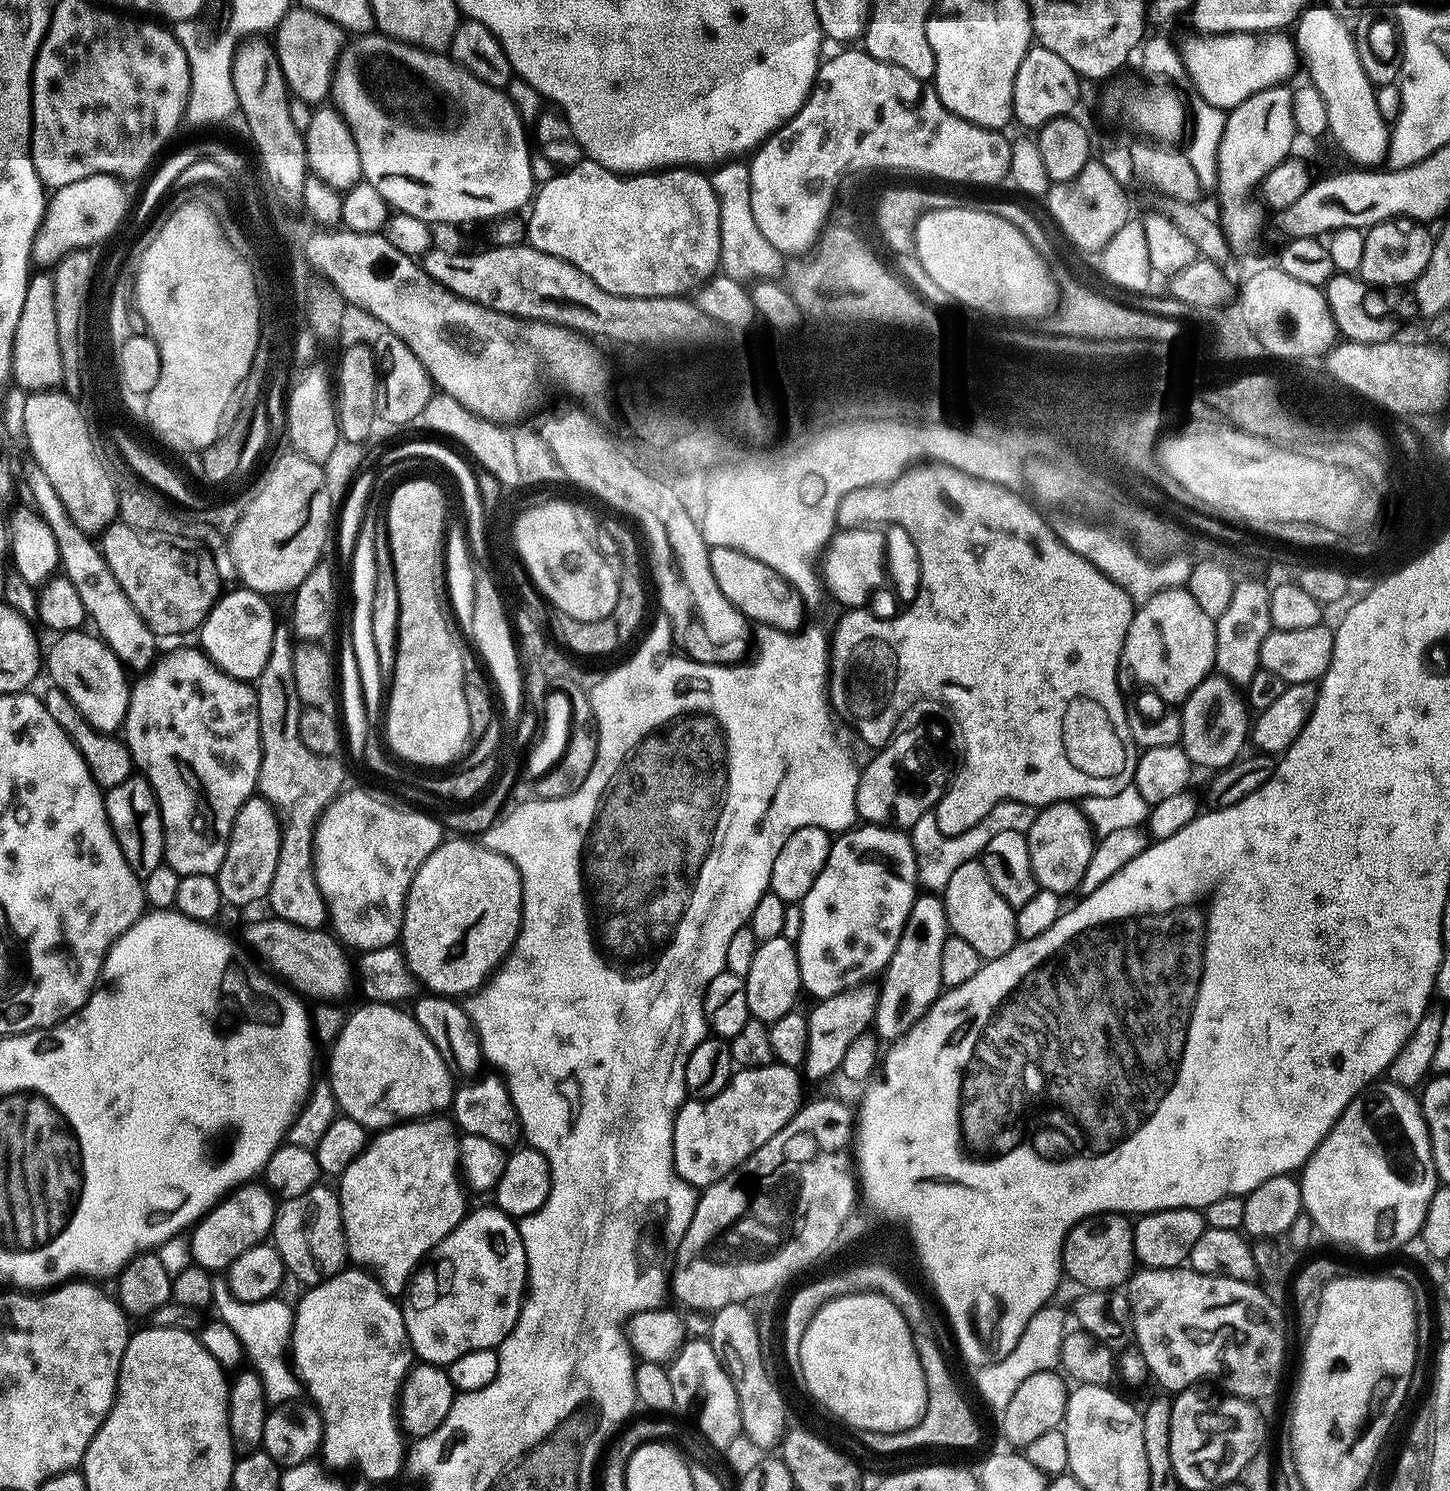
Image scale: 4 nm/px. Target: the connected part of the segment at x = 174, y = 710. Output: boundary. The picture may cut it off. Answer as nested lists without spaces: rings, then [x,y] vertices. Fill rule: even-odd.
[[[199,647],[176,648],[159,657],[139,678],[140,681],[131,685],[128,693],[128,713],[124,719],[122,739],[132,755],[133,765],[150,782],[160,807],[160,817],[164,827],[164,863],[181,876],[190,874],[210,874],[215,876],[222,866],[222,858],[226,858],[226,846],[230,838],[230,830],[234,826],[234,818],[238,810],[257,791],[260,778],[260,719],[258,718],[258,698],[256,689],[249,681],[239,680],[223,672],[215,662]]]

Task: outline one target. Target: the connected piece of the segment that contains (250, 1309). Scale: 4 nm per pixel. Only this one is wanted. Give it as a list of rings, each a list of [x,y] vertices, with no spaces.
[[[216,1278],[212,1282],[212,1304],[217,1308],[219,1319],[223,1320],[226,1326],[230,1326],[230,1330],[234,1330],[234,1334],[238,1334],[238,1342],[242,1342],[244,1353],[247,1361],[251,1364],[257,1376],[260,1377],[262,1386],[264,1387],[264,1397],[268,1400],[269,1405],[286,1404],[296,1402],[301,1399],[302,1385],[299,1375],[294,1371],[293,1365],[290,1363],[290,1345],[292,1342],[292,1321],[294,1319],[294,1308],[291,1303],[280,1300],[281,1298],[273,1298],[263,1300],[262,1302],[242,1302],[236,1300],[234,1294],[228,1289],[227,1279]]]

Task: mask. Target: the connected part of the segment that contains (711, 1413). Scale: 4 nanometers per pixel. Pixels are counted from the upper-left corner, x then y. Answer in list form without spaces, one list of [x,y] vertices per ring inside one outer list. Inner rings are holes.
[[[689,1339],[684,1347],[676,1353],[667,1365],[670,1382],[676,1387],[677,1401],[684,1402],[687,1396],[700,1399],[700,1409],[696,1412],[696,1424],[700,1432],[718,1450],[725,1450],[734,1438],[742,1435],[740,1427],[740,1407],[738,1394],[734,1394],[734,1382],[730,1374],[722,1366],[718,1354],[714,1354],[711,1343],[707,1339]]]

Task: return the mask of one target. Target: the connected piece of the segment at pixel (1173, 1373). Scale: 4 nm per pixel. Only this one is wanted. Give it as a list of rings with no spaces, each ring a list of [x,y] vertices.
[[[1181,1266],[1179,1268],[1145,1268],[1133,1271],[1126,1281],[1126,1295],[1128,1305],[1132,1311],[1132,1336],[1135,1347],[1139,1348],[1142,1358],[1148,1367],[1151,1379],[1156,1379],[1169,1393],[1175,1394],[1184,1388],[1199,1385],[1207,1376],[1228,1376],[1228,1380],[1233,1384],[1235,1395],[1244,1397],[1245,1400],[1260,1402],[1263,1396],[1272,1396],[1276,1392],[1276,1387],[1280,1384],[1280,1371],[1284,1368],[1284,1316],[1281,1305],[1270,1302],[1266,1298],[1263,1287],[1259,1283],[1247,1280],[1235,1280],[1225,1276],[1211,1276],[1195,1272],[1191,1266]]]

